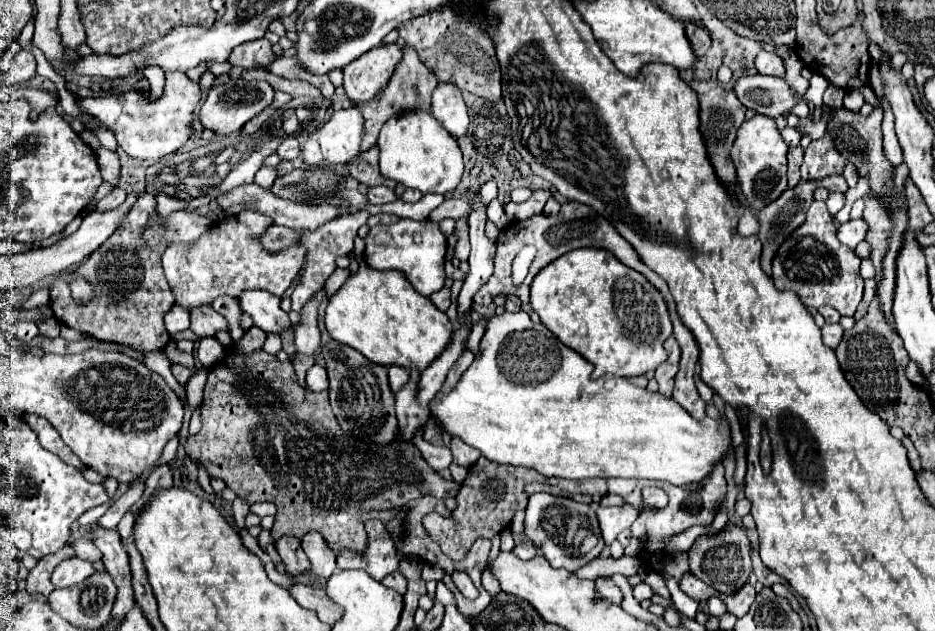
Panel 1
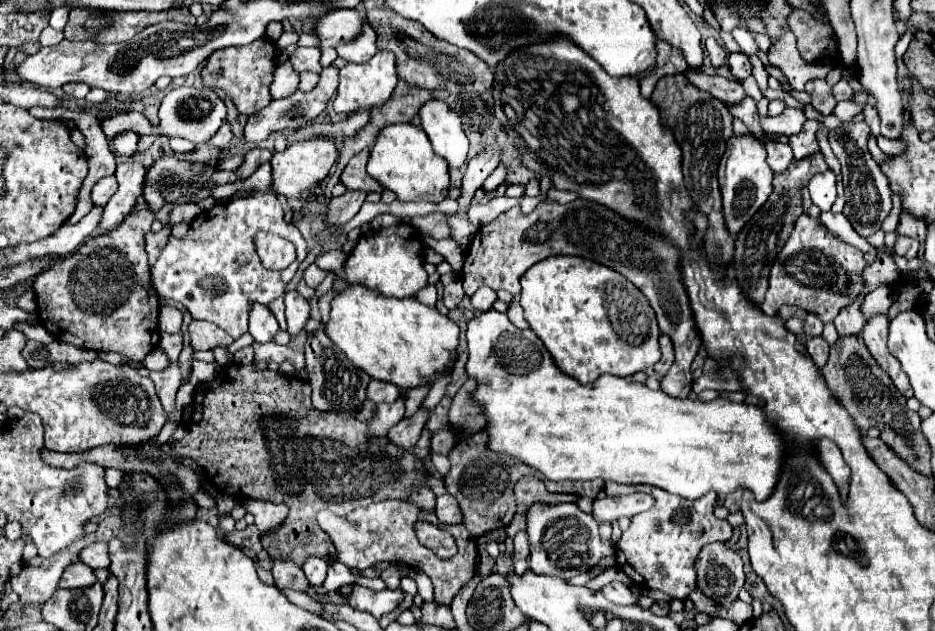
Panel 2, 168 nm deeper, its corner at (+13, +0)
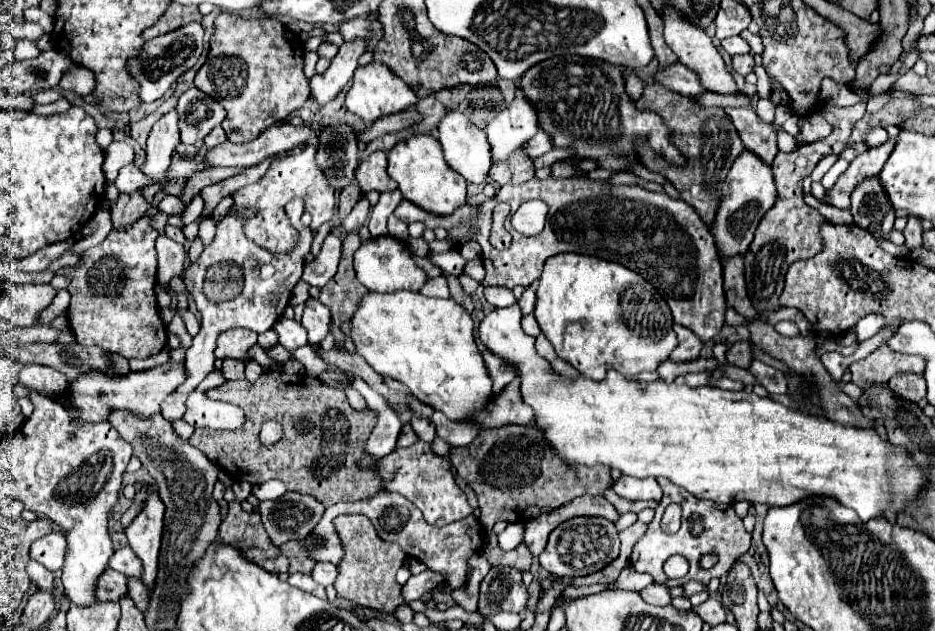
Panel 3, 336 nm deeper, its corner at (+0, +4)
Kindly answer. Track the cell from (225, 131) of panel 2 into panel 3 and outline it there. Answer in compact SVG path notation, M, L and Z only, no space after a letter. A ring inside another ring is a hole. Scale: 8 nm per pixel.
M216 126L216 128L204 138L204 146L212 148L212 146L216 146L216 144L220 144L220 142L226 142L226 132L224 132L220 126Z

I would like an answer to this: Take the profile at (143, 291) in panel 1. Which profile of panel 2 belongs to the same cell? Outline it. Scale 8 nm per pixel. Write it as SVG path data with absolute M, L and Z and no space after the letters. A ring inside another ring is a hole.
M137 204L133 208L133 212L121 222L121 226L117 226L113 232L95 236L95 238L87 238L85 244L81 244L75 254L71 258L65 258L61 262L57 262L55 266L47 268L45 272L41 272L35 280L37 280L37 308L39 308L39 320L41 324L45 324L45 328L61 342L79 346L79 348L87 348L87 350L113 350L119 354L125 354L133 360L143 360L157 344L159 344L159 328L157 328L157 316L159 316L159 296L155 292L155 288L151 286L151 278L149 278L149 262L147 262L147 252L145 252L145 234L151 230L151 222L153 222L153 214L149 214L149 210L145 210L145 204Z

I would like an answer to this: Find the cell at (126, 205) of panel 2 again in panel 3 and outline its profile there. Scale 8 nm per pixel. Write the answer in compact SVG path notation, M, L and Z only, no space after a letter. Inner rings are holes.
M172 108L168 114L164 114L154 126L148 136L148 148L146 148L146 164L142 170L150 174L152 178L162 178L166 168L172 162L172 152L180 146L180 130L178 130L178 112Z

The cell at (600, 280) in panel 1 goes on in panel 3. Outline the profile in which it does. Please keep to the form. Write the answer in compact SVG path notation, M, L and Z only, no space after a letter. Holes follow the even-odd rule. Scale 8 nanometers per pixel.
M558 254L548 258L544 264L544 272L540 276L538 300L534 316L542 328L542 334L550 340L556 354L570 362L582 376L592 380L602 380L608 370L616 370L626 378L636 376L640 372L654 372L660 362L670 358L670 352L676 348L676 334L672 330L672 316L666 300L640 278L636 272L600 260L596 256L580 256L580 254Z

